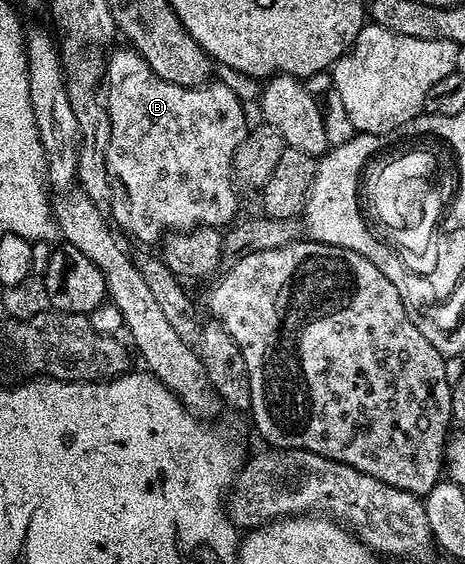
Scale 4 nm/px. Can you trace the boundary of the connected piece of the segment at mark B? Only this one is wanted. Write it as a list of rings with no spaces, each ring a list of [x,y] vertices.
[[[132,48],[115,51],[109,62],[107,97],[111,144],[107,148],[105,159],[116,185],[121,185],[129,197],[133,230],[145,242],[153,242],[158,237],[157,242],[166,231],[189,232],[200,227],[225,228],[238,217],[233,153],[247,133],[245,110],[241,107],[240,100],[227,87],[213,85],[190,88],[165,82],[153,74],[153,69]]]

